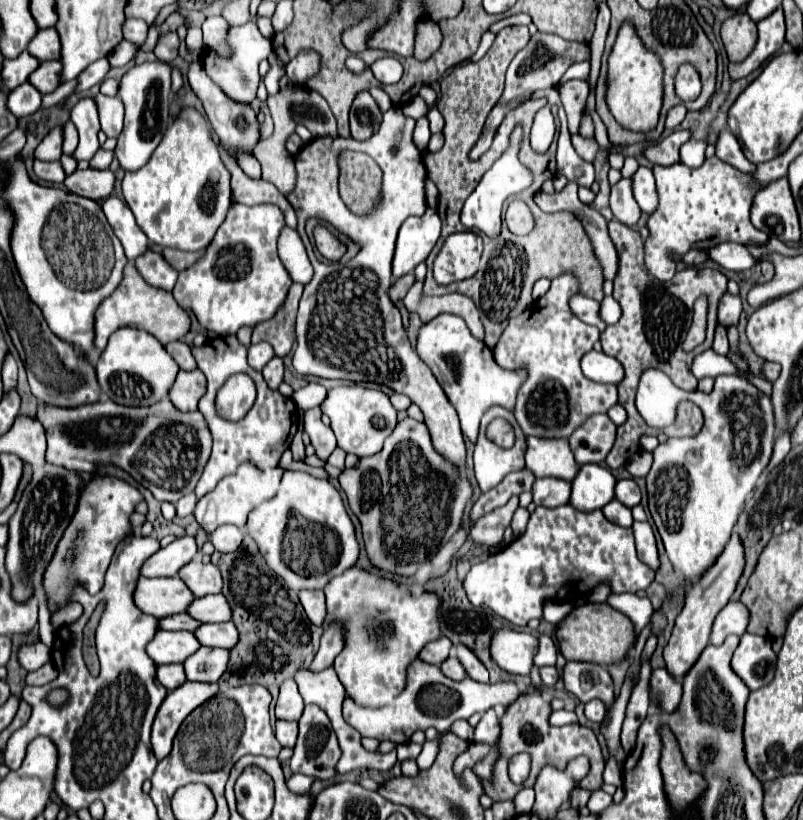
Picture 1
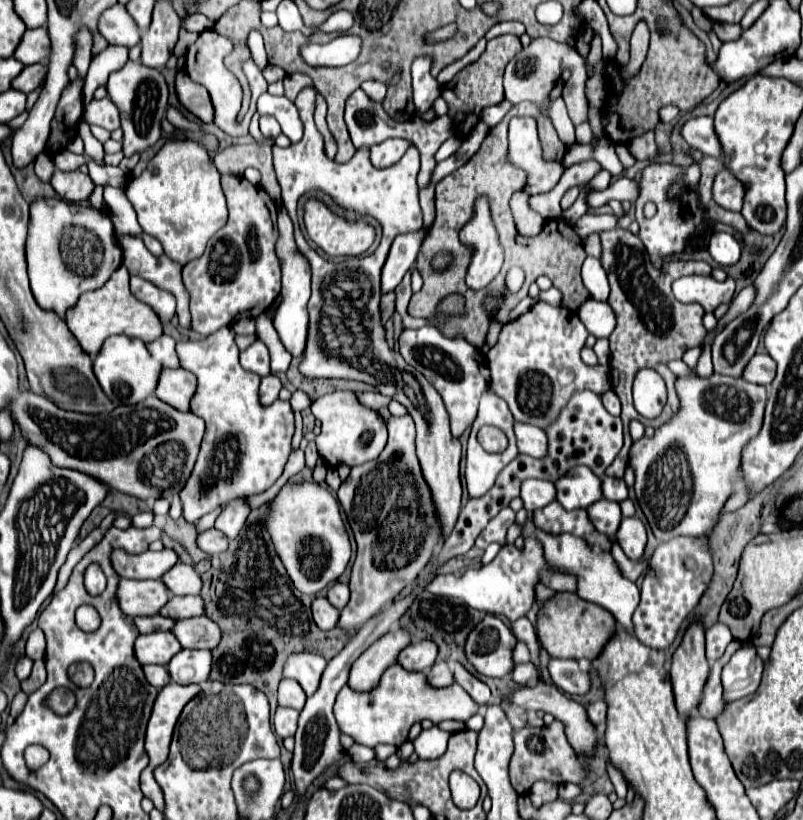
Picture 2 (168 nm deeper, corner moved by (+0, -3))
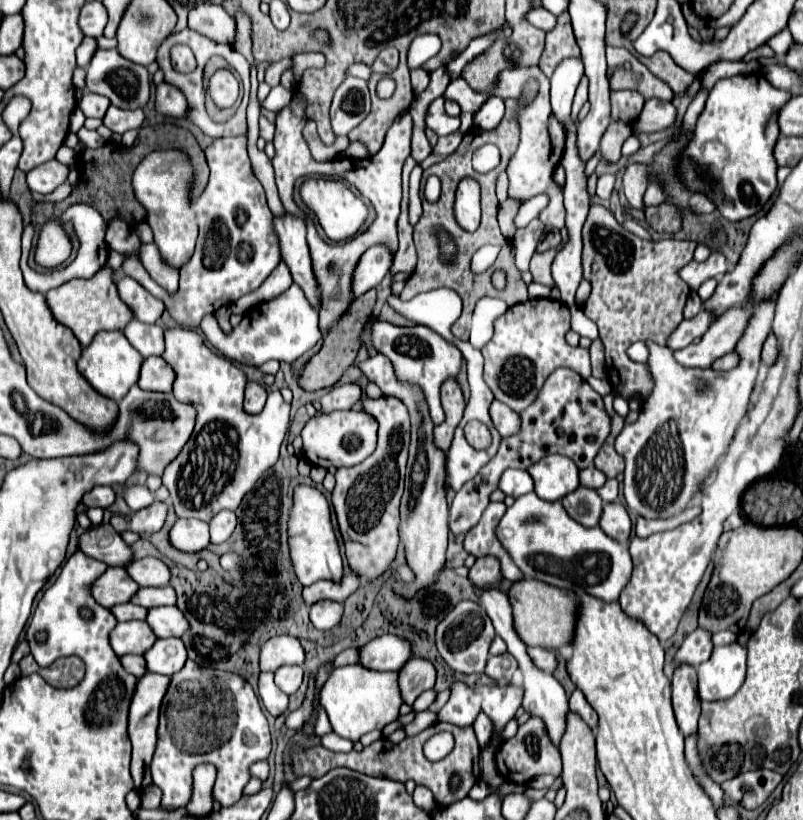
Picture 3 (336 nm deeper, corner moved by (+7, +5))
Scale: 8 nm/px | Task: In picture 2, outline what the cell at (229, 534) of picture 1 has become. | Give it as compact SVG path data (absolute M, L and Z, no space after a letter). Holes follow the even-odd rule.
M209 529L209 531L199 533L199 537L197 537L197 545L199 545L207 555L219 555L219 553L227 551L227 547L229 547L229 539L223 535L223 531Z

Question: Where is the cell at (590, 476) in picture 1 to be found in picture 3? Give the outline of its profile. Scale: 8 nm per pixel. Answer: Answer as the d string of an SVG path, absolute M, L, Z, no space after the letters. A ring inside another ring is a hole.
M548 455L528 467L528 473L534 479L536 495L546 501L560 501L580 485L578 467L564 455Z

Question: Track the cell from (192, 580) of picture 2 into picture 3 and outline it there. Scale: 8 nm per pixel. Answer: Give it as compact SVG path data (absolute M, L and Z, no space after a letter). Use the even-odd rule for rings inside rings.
M156 557L132 561L126 571L140 587L166 587L170 581L170 569Z

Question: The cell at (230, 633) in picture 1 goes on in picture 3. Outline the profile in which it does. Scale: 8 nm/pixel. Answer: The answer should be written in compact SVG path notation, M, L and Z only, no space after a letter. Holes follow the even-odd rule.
M152 607L148 609L146 623L152 627L152 633L158 639L180 637L188 629L188 621L178 607Z

